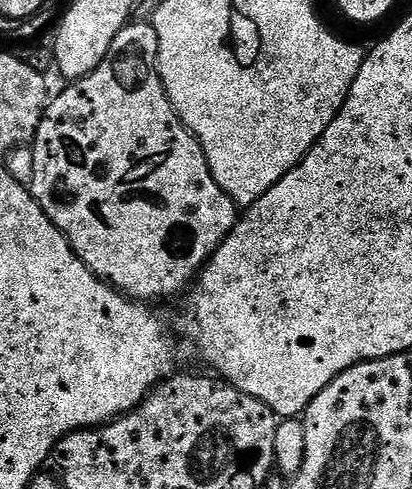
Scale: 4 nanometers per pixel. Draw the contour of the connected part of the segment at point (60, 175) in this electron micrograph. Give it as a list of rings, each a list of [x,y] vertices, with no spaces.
[[[136,22],[128,23],[126,28],[121,30],[121,34],[117,34],[117,38],[113,42],[113,46],[109,50],[109,54],[105,57],[100,64],[94,68],[87,76],[66,85],[67,89],[60,94],[59,97],[52,99],[48,103],[47,108],[43,112],[43,117],[39,123],[39,128],[35,132],[33,147],[31,152],[31,180],[29,179],[29,187],[35,196],[35,201],[41,206],[41,210],[45,210],[45,214],[57,226],[57,230],[61,230],[61,234],[65,234],[65,238],[73,246],[75,253],[81,258],[81,262],[85,262],[85,266],[89,266],[91,273],[101,280],[107,281],[113,288],[118,288],[124,296],[136,302],[155,302],[151,300],[163,300],[166,296],[175,296],[183,287],[186,289],[188,286],[194,285],[198,275],[203,271],[203,267],[207,265],[211,255],[220,248],[223,244],[225,237],[235,229],[235,222],[237,219],[237,205],[231,201],[229,194],[225,194],[221,190],[221,186],[217,186],[217,182],[213,182],[213,174],[209,170],[209,162],[205,158],[205,150],[201,150],[201,142],[197,142],[197,138],[189,131],[185,125],[180,122],[179,115],[173,110],[173,106],[167,97],[165,86],[159,77],[159,43],[157,42],[157,30],[154,23],[147,22],[147,24],[135,24]]]

